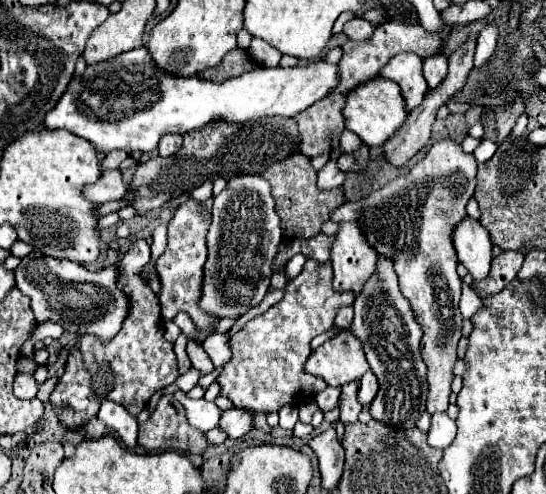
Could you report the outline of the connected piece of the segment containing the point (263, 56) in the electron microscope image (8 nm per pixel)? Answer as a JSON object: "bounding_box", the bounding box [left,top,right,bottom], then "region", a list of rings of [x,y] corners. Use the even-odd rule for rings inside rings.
{"bounding_box":[248,38,282,66],"region":[[[258,38],[252,40],[252,44],[248,48],[248,54],[252,56],[252,60],[258,66],[278,66],[280,56],[282,56],[274,46],[270,46],[270,44],[266,44],[264,40],[258,40]]]}

